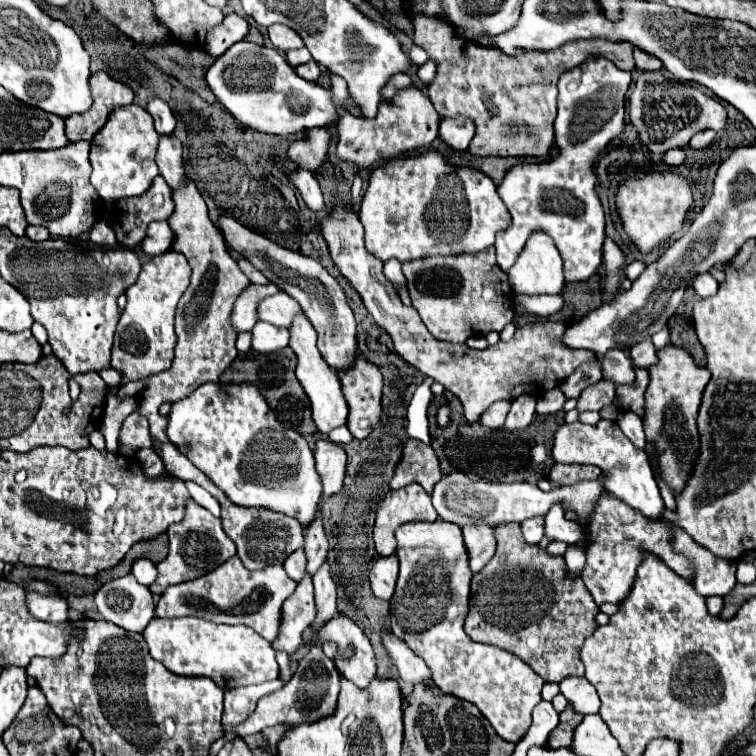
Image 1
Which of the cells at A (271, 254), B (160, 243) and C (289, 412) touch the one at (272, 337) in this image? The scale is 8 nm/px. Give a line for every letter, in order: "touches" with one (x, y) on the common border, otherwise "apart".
A: apart
B: apart
C: touches (269, 352)

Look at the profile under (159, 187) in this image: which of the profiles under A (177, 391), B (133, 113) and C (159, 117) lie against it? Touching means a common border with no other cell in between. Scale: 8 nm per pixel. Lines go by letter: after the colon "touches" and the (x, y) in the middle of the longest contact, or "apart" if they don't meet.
A: touches (173, 204)
B: touches (149, 186)
C: apart

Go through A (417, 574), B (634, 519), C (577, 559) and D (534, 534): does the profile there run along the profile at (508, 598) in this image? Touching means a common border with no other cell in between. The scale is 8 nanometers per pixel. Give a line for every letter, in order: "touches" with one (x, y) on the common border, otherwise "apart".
A: touches (493, 644)
B: touches (588, 591)
C: touches (567, 571)
D: touches (524, 537)

